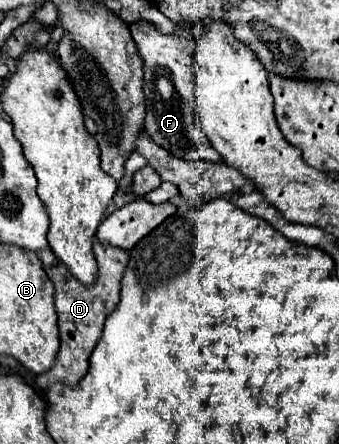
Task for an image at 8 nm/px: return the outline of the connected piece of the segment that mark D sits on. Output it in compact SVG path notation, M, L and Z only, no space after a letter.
M95 241L93 245L97 263L99 263L99 279L93 285L81 285L75 277L67 275L67 269L59 263L53 267L47 267L47 275L55 285L55 309L59 317L59 335L61 335L61 347L55 359L55 365L51 371L41 373L35 383L43 391L47 391L53 383L63 383L67 387L79 385L79 381L87 375L89 369L89 355L95 349L95 343L101 337L105 317L117 307L119 293L121 293L121 279L125 273L125 267L129 263L129 253L125 249L115 249L111 245L99 245Z

